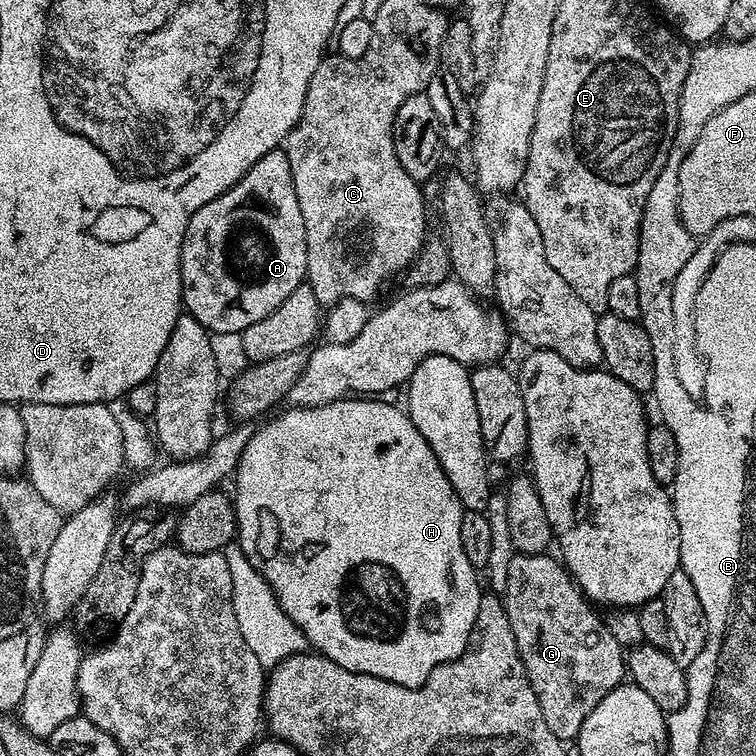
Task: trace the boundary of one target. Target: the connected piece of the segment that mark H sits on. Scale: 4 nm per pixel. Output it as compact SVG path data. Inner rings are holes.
M345 398L335 404L321 404L318 408L302 406L296 412L286 413L277 424L269 426L268 433L257 444L243 451L234 481L244 492L268 492L260 508L264 521L260 524L256 548L264 560L280 556L280 573L276 576L275 588L278 600L284 603L286 611L292 612L293 618L297 620L295 623L307 633L310 640L312 635L313 642L321 648L317 649L327 659L351 672L370 674L415 688L427 682L435 667L464 655L471 630L482 615L482 591L480 580L476 577L477 569L462 550L462 518L466 509L460 503L460 497L456 495L440 460L432 453L428 439L418 431L411 415L403 407L395 408L380 400L383 399Z

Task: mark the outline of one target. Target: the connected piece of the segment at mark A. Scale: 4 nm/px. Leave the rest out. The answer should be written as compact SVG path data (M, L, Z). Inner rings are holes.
M284 150L267 152L258 163L252 165L244 173L244 177L235 186L223 192L217 200L211 200L211 202L195 213L189 225L188 234L184 238L182 264L182 276L186 283L186 287L182 292L183 303L186 305L187 311L188 308L192 311L190 313L191 319L199 321L213 333L235 332L242 334L247 328L254 326L254 322L266 318L274 309L283 306L291 292L305 283L308 270L308 239L304 233L304 219L302 218L300 203L296 197L296 186L292 181L292 161L289 153L284 153Z

